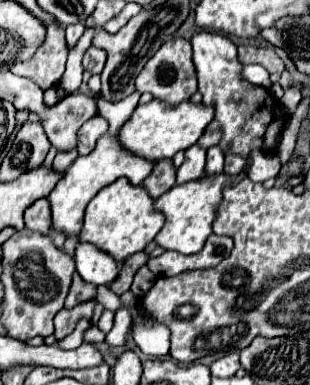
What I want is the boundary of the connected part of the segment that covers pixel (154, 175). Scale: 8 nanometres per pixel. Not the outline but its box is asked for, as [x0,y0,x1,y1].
[143,160,175,198]

